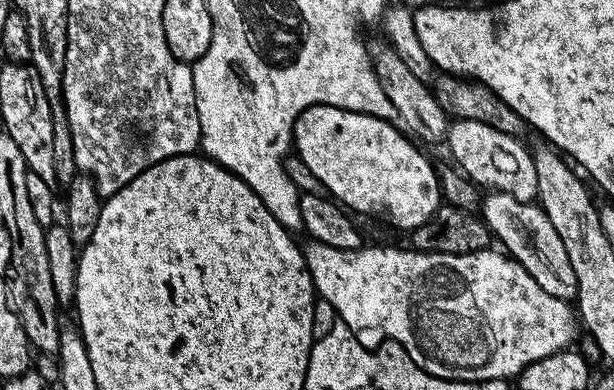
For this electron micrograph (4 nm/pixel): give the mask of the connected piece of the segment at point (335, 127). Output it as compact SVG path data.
M321 103L300 113L294 123L293 146L304 165L312 169L314 176L326 186L327 192L335 200L341 201L351 212L359 211L362 215L387 219L392 226L409 233L424 225L424 221L438 212L443 202L442 190L435 164L426 160L425 153L417 147L419 144L414 141L409 143L410 139L398 127L399 132L386 122L390 121L377 115L364 115L360 111L347 111L344 107L330 107L327 103Z

